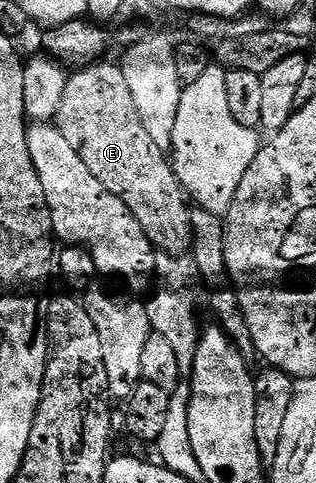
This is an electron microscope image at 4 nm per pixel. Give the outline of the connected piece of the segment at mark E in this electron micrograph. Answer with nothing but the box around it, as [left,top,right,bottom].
[54,63,192,255]

